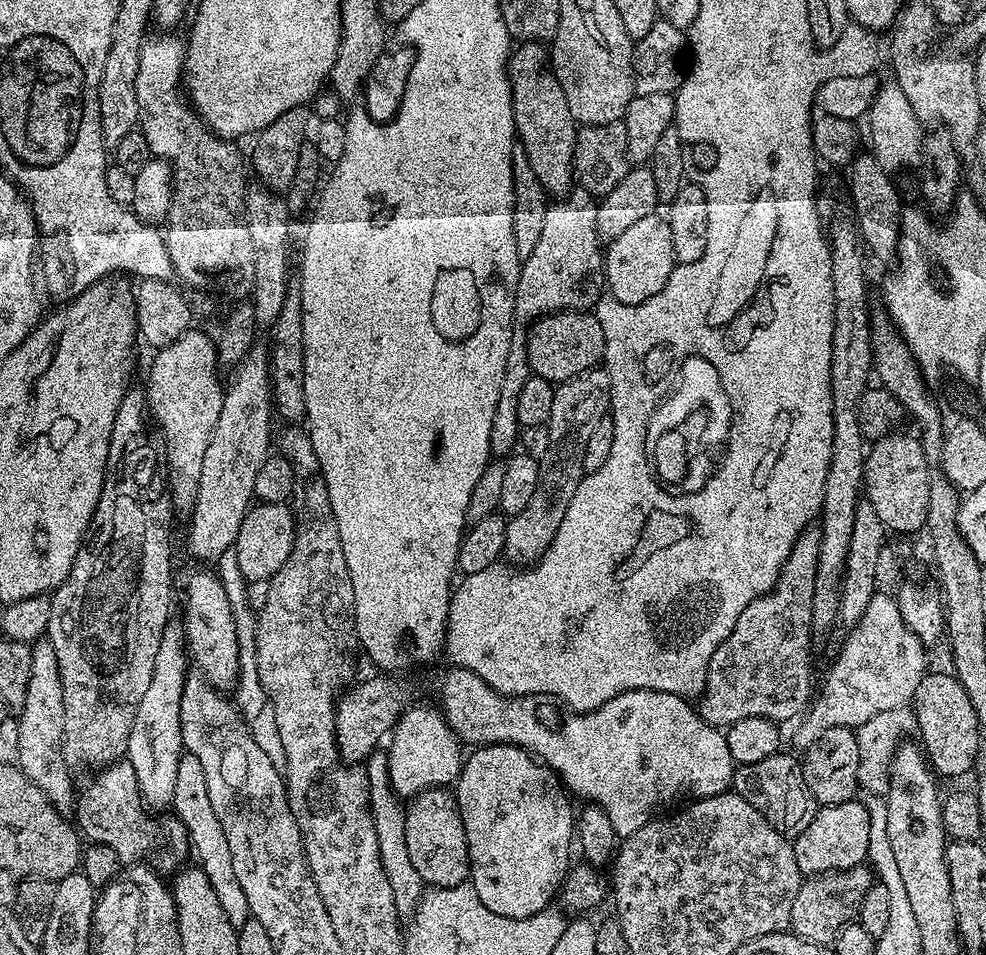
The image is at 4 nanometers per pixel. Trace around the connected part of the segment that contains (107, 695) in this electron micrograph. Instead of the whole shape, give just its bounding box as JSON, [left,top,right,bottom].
[46,386,174,770]

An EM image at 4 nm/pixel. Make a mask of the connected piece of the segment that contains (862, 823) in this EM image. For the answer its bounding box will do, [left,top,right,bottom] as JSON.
[792,798,870,877]

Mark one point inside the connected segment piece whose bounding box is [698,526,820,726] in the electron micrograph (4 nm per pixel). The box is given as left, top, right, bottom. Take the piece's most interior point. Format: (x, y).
(764, 670)

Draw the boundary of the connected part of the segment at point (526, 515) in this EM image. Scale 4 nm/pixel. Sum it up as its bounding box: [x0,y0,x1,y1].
[504,367,610,566]

